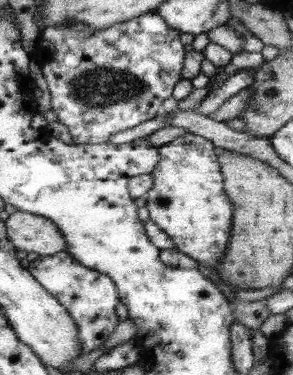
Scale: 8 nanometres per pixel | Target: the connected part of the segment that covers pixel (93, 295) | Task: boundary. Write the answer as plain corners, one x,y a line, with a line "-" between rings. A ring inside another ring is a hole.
67,250
51,256
41,255
31,261
28,267
28,272
71,313
80,328
83,354
97,350
111,336
120,321
115,314
115,306
120,302
120,295
112,278
81,264

